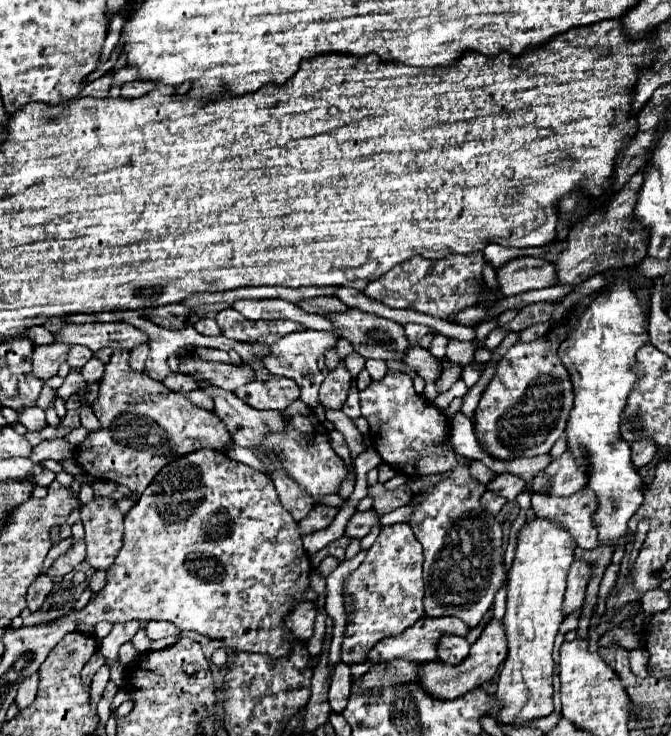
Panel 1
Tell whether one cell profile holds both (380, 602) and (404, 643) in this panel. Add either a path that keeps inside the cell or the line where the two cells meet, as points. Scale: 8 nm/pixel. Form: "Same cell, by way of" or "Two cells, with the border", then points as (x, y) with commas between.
Two cells, with the border (375, 647), (385, 638), (398, 636), (405, 632), (405, 630), (411, 629), (411, 626), (414, 626), (422, 618)

